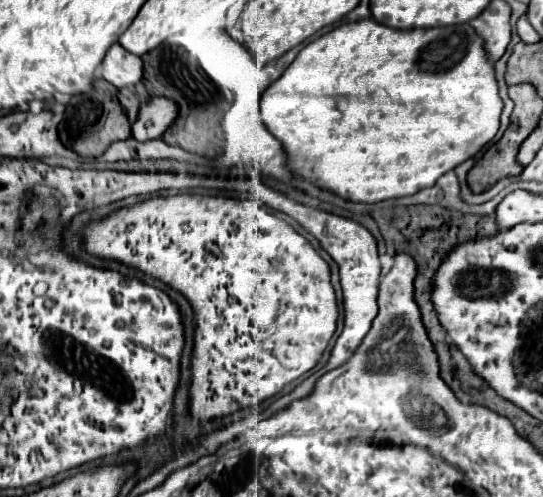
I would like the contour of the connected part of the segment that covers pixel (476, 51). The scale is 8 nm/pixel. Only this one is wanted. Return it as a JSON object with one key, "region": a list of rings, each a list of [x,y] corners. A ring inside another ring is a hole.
{"region":[[[357,20],[347,22],[331,30],[329,34],[307,44],[293,64],[283,72],[283,76],[273,82],[265,94],[261,96],[261,118],[269,128],[299,128],[299,134],[275,134],[283,136],[283,150],[287,154],[287,170],[293,176],[299,176],[343,200],[359,202],[359,204],[377,204],[389,198],[401,198],[415,194],[417,190],[433,186],[443,174],[473,158],[499,130],[499,116],[503,110],[503,102],[497,92],[497,82],[493,74],[493,64],[487,62],[487,54],[483,50],[483,40],[469,24],[461,26],[445,26],[445,28],[429,28],[429,30],[393,30],[389,26],[381,26],[375,20]]]}

